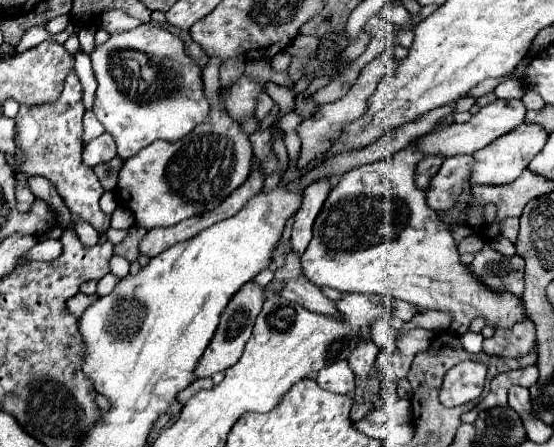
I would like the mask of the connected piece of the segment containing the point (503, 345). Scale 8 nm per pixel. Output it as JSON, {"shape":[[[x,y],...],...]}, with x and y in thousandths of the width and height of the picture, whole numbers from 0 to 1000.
{"shape":[[[960,714],[931,723],[924,736],[899,732],[884,758],[874,758],[870,790],[903,799],[942,799],[960,785],[968,765],[968,736]]]}

